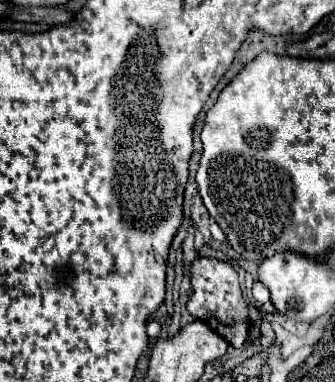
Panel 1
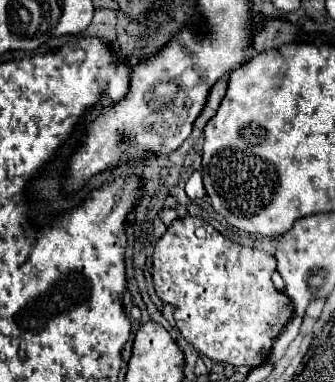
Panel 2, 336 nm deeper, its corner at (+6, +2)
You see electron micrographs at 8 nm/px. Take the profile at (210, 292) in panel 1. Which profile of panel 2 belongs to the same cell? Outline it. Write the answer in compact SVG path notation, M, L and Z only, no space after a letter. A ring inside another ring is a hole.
M179 218L157 240L153 252L155 290L175 308L181 336L203 356L233 366L261 366L271 344L293 316L293 306L271 282L275 258L221 236L203 218Z

